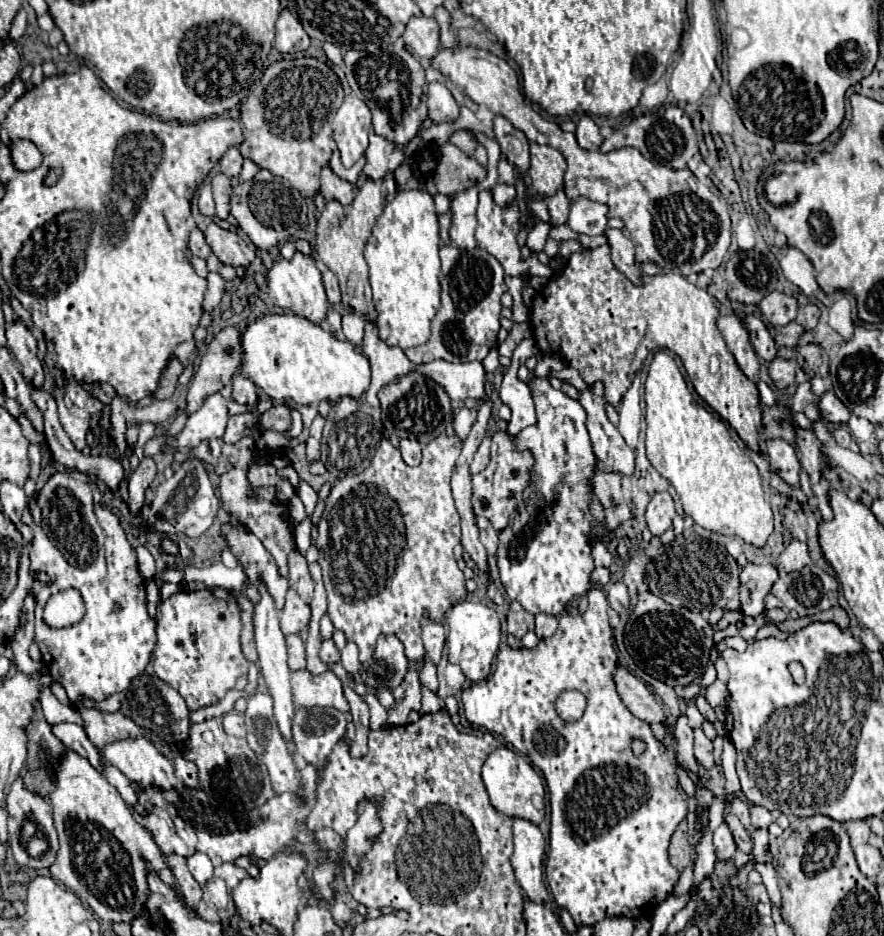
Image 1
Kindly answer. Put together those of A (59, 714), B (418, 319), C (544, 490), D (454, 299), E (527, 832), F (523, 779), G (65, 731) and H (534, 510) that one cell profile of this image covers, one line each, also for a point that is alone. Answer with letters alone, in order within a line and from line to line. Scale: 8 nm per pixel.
A
B
C H
D
E
F
G

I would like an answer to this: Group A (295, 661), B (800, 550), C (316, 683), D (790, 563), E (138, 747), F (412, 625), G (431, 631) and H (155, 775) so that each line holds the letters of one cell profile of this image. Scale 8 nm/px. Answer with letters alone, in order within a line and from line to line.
A
B D
C
E H
F
G

